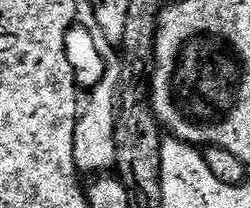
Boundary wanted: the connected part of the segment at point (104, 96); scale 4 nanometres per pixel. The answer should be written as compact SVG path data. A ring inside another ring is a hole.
M94 34L93 47L99 58L105 62L105 72L101 80L93 87L89 100L84 100L75 125L75 165L78 172L97 171L93 173L109 173L114 170L117 161L115 145L115 127L117 125L117 109L119 106L119 88L121 85L121 65L118 52L109 38L103 34Z

